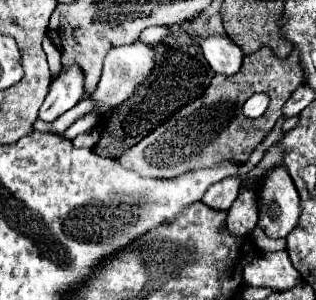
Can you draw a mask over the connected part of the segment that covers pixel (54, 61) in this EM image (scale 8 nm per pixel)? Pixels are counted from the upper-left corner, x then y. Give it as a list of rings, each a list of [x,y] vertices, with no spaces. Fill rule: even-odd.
[[[45,37],[45,41],[43,41],[43,49],[45,49],[45,53],[47,53],[47,61],[49,61],[49,69],[51,69],[51,75],[53,77],[57,77],[59,73],[61,73],[61,53],[59,53],[59,49],[49,41],[49,37]]]

